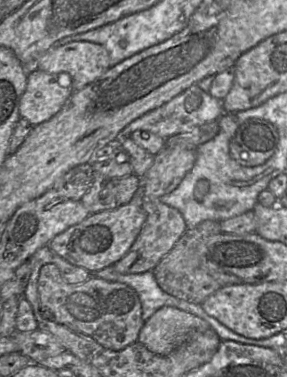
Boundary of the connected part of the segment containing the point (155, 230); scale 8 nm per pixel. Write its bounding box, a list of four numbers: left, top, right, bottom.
[113,147,196,274]

